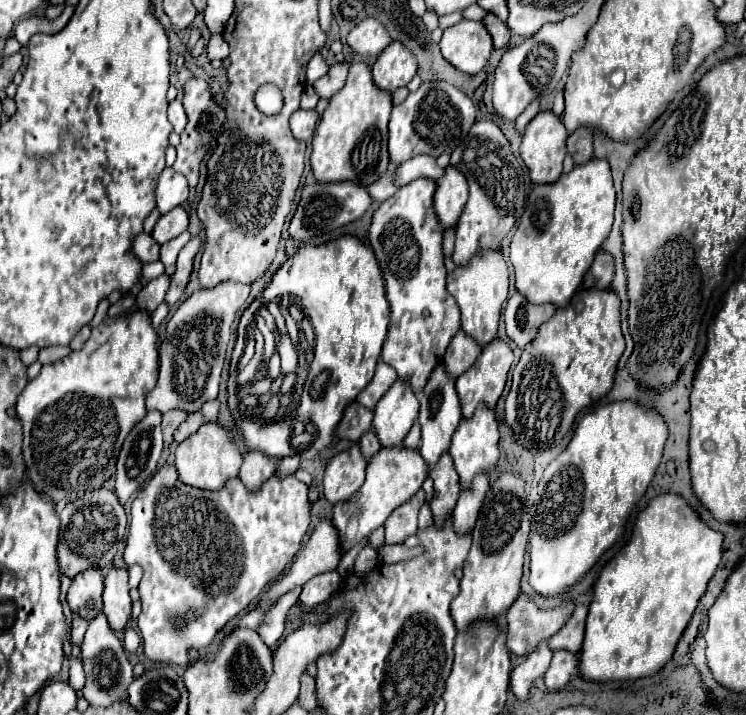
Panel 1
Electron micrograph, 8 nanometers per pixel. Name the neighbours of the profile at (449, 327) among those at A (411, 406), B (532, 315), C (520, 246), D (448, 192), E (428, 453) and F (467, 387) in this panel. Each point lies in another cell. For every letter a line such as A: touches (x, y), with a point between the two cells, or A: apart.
A: touches (410, 385)
B: apart
C: apart
D: touches (434, 208)
E: touches (429, 377)
F: apart

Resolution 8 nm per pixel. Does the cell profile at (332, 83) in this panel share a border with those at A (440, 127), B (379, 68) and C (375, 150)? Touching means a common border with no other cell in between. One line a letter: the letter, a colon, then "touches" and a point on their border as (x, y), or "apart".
A: apart
B: apart
C: touches (344, 80)

